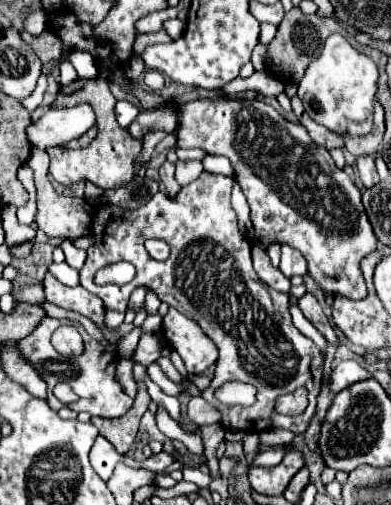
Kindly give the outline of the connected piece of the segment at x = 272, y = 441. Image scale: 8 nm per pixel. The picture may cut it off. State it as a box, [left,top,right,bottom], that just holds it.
[259,429,293,447]

